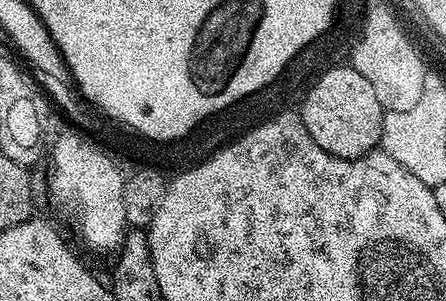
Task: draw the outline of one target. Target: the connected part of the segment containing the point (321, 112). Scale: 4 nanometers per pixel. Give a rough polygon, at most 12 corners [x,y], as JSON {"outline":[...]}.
{"outline":[[352,66],[325,70],[298,112],[326,154],[379,145],[385,110]]}

